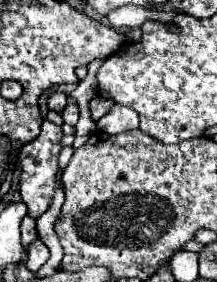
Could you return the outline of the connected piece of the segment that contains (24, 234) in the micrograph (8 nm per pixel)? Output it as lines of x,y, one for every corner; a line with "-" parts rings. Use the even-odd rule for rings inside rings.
26,215
26,217
24,217
24,221
21,223
20,229
21,241
24,246
25,253
22,255
22,259
18,263
25,263
27,260
28,245
38,237
38,233
36,233
36,221
34,221
30,215

